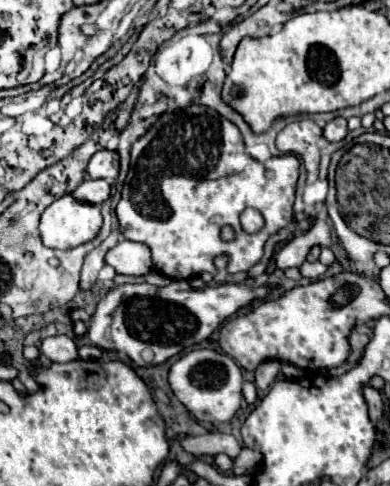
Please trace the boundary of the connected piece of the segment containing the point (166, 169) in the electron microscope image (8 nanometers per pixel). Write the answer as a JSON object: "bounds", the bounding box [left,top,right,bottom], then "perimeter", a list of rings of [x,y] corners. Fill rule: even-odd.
{"bounds":[116,104,300,280],"perimeter":[[[190,104],[190,106],[186,106],[186,108],[182,108],[182,110],[176,110],[176,112],[164,112],[164,116],[160,116],[160,120],[156,120],[156,124],[154,124],[152,128],[148,128],[148,132],[146,132],[140,140],[136,140],[136,142],[132,144],[130,156],[132,156],[132,160],[130,160],[130,172],[128,172],[126,182],[124,182],[124,188],[122,188],[122,198],[120,198],[118,206],[116,206],[116,216],[118,216],[118,220],[120,220],[120,230],[122,230],[124,238],[146,244],[146,246],[150,248],[150,252],[152,252],[154,268],[156,268],[158,272],[162,272],[164,276],[168,276],[168,278],[188,280],[188,278],[194,278],[194,276],[198,276],[198,274],[202,274],[202,272],[216,274],[214,258],[216,258],[218,254],[228,254],[228,256],[230,256],[230,260],[228,260],[228,272],[230,272],[230,274],[246,272],[246,270],[250,270],[254,264],[258,264],[258,262],[262,260],[262,256],[264,256],[264,242],[268,240],[268,236],[274,234],[274,232],[278,232],[280,228],[288,226],[288,224],[294,220],[294,210],[292,210],[292,206],[294,206],[294,198],[296,198],[296,182],[298,182],[298,176],[300,176],[300,160],[298,160],[294,154],[274,156],[274,158],[270,158],[270,160],[266,160],[266,162],[254,160],[252,156],[248,156],[248,154],[244,152],[244,140],[242,140],[242,136],[240,136],[240,130],[236,128],[236,124],[232,124],[230,120],[226,120],[224,116],[220,116],[216,110],[212,110],[212,108],[208,108],[208,106]],[[248,206],[256,208],[256,210],[264,216],[264,228],[258,230],[258,232],[254,232],[254,234],[244,232],[242,226],[240,226],[240,214],[242,214],[242,210],[248,208]],[[224,224],[230,224],[230,226],[236,230],[236,240],[234,240],[234,242],[222,242],[222,240],[220,240],[220,228],[222,228]]]}

